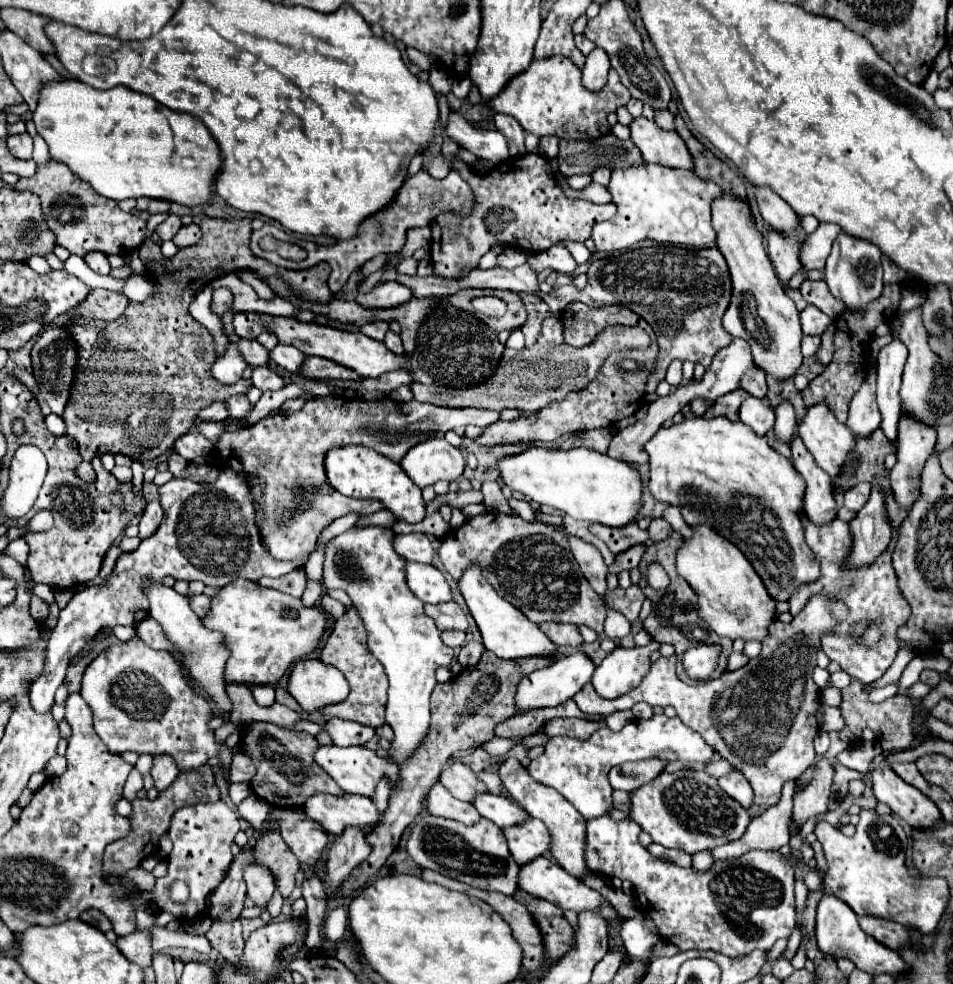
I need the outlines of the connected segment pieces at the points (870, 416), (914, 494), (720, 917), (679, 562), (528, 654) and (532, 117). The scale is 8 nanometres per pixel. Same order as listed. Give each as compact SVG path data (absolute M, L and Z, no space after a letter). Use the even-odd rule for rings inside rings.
M870 372L850 402L850 416L846 426L854 436L870 436L870 432L880 428L880 420L882 418L876 406L876 374Z
M900 416L898 442L896 442L898 462L890 470L890 484L892 484L892 490L894 490L896 502L906 510L910 510L910 506L918 498L920 474L922 474L922 468L924 468L926 460L930 458L930 454L934 450L934 444L936 444L936 430L934 428L928 428L928 424L918 424L918 420L910 420L910 416Z
M600 816L600 818L594 818L588 822L588 846L586 846L586 864L588 868L592 868L594 872L600 872L600 874L606 874L606 876L618 876L622 880L630 880L634 884L634 896L636 900L640 902L640 910L644 916L652 918L660 936L668 942L672 942L674 946L678 946L682 952L684 950L714 950L714 952L720 952L720 954L726 954L726 956L744 956L744 954L750 954L752 950L770 950L774 946L776 940L780 938L790 938L794 926L796 926L796 912L794 912L794 870L790 866L790 862L786 858L782 858L782 854L778 850L750 850L746 854L742 854L740 858L730 858L730 860L716 860L712 864L710 870L706 872L700 872L700 870L694 870L694 868L680 868L680 866L674 866L670 862L664 862L660 858L654 858L650 856L650 852L638 842L638 836L640 836L642 828L634 822L634 820L612 820L610 816Z
M692 526L692 536L684 540L682 548L676 552L676 572L698 594L700 618L706 620L718 636L732 640L764 640L768 636L768 624L774 622L774 600L766 594L760 576L754 572L746 556L710 526Z
M472 564L462 580L460 580L460 590L462 596L466 598L466 604L470 608L470 614L474 616L480 632L482 632L482 640L486 650L494 652L498 658L502 660L518 660L518 658L556 658L560 654L560 648L530 620L526 620L526 616L522 616L522 612L518 612L518 608L514 608L510 602L502 600L494 588L484 580L480 568L476 564Z
M552 56L533 60L530 66L512 78L508 86L496 96L490 106L494 112L514 116L522 128L536 136L556 136L560 140L594 140L610 132L606 116L630 100L628 88L618 80L618 74L610 70L608 82L600 92L590 92L580 82L582 72L566 56Z

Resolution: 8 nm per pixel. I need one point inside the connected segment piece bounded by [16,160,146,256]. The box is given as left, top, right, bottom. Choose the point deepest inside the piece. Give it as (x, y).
(83, 221)

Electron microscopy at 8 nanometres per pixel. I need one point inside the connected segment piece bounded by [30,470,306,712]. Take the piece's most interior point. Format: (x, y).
(208, 534)

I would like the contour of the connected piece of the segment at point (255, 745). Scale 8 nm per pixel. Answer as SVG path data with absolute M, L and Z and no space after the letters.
M268 722L250 724L244 730L246 738L242 740L242 748L258 768L256 776L250 780L256 796L278 808L302 808L310 796L320 792L342 796L338 784L314 762L314 748L318 748L318 742L310 734L288 732L286 728Z

